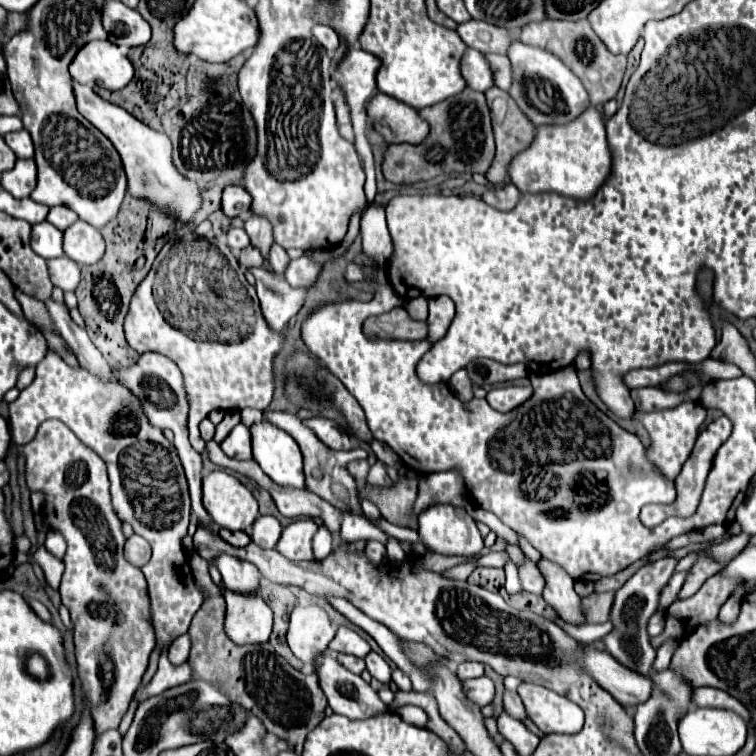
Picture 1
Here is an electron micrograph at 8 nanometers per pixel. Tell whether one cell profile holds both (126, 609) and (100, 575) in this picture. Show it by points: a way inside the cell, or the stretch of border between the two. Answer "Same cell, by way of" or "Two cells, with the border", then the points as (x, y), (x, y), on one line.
Same cell, by way of (115, 592)

